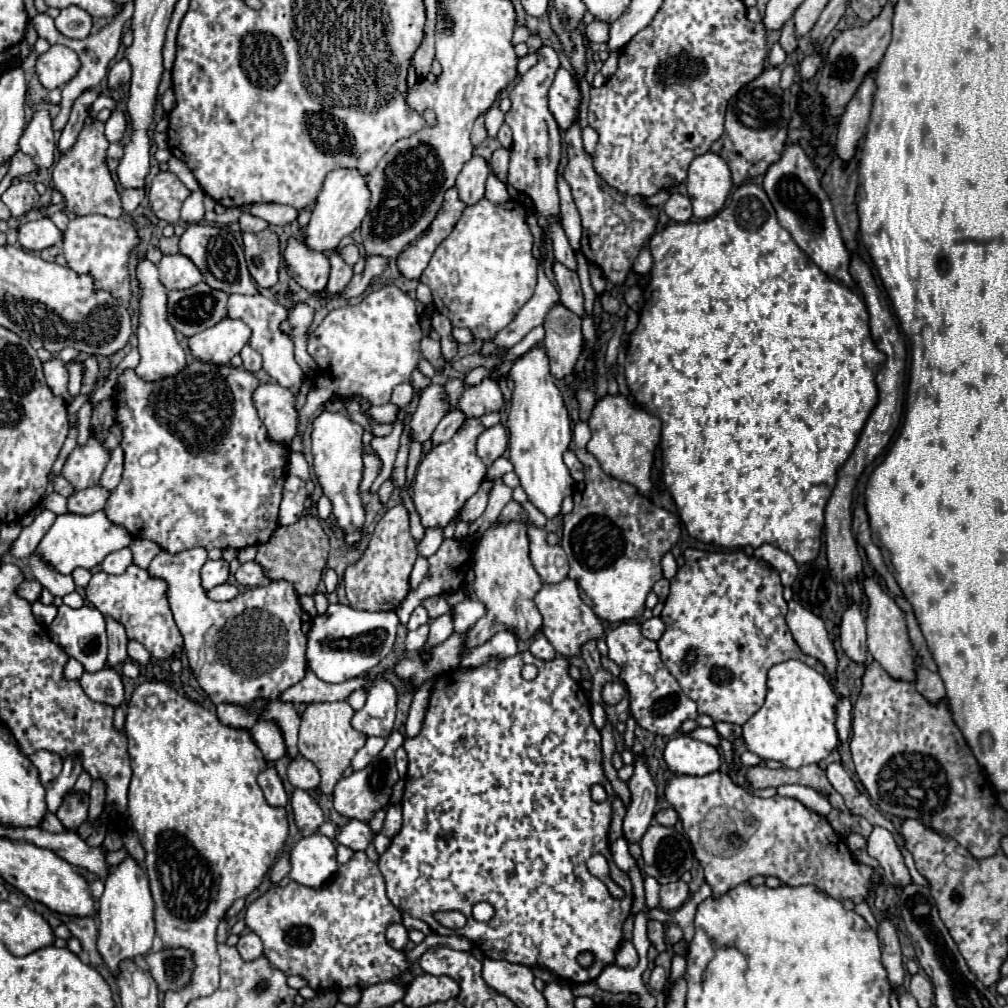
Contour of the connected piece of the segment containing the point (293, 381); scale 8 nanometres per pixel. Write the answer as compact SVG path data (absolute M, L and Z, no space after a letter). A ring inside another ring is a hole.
M231 294L229 298L229 318L239 318L243 322L249 324L249 328L253 330L251 334L251 348L255 348L261 356L263 356L263 370L283 388L291 390L295 396L299 396L299 388L303 384L305 372L301 370L301 366L295 362L295 346L293 346L293 338L289 334L285 334L281 330L281 322L287 320L287 310L275 302L269 300L261 294L257 296L243 296L243 294Z

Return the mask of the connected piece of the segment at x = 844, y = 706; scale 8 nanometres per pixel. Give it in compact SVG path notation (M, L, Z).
M841 696L837 706L837 734L839 734L839 742L841 744L849 744L849 738L851 738L851 726L853 726L853 704L849 698Z

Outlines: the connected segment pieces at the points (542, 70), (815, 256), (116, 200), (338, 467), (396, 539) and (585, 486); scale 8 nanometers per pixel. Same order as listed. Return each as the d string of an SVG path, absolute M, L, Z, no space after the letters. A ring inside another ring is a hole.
M541 46L539 62L519 76L519 82L511 88L511 110L505 114L505 122L513 132L513 146L511 146L511 162L507 172L507 182L527 194L539 218L539 228L543 230L543 242L539 246L541 258L539 264L545 260L545 240L549 238L549 226L561 222L559 218L559 196L557 196L557 166L561 160L561 130L557 130L557 122L547 106L547 92L553 84L555 72L559 70L559 56L551 46Z
M787 144L783 148L781 160L769 166L763 188L769 194L769 200L777 212L779 224L793 236L797 246L811 256L811 260L825 272L825 268L839 268L833 272L833 278L843 282L849 288L857 288L857 282L853 280L849 272L851 254L845 246L845 240L841 236L839 224L835 220L835 212L831 206L831 200L827 192L821 186L821 180L817 176L817 170L805 150L799 144Z
M91 122L83 126L75 144L59 156L53 168L53 186L65 196L65 206L77 216L101 214L107 218L121 218L121 198L105 164L105 150L109 142L103 136L103 124Z
M321 410L321 414L313 420L311 442L313 442L313 456L315 456L315 474L319 484L323 486L325 496L333 502L333 514L337 524L343 528L345 538L349 544L359 540L359 532L365 520L365 512L361 506L361 474L363 474L363 444L361 444L363 428L355 424L345 412L329 412Z
M401 504L395 508L389 508L383 518L377 522L373 538L363 552L363 556L347 566L343 574L345 592L349 598L349 604L355 610L367 610L367 612L383 612L383 610L399 610L401 602L409 594L409 576L417 558L417 546L413 542L413 536L409 532L409 510Z
M579 420L573 428L573 450L585 464L585 480L575 494L573 512L563 516L561 548L571 566L569 578L593 600L593 612L601 620L635 620L643 614L645 598L653 590L653 584L663 578L661 558L679 540L681 522L675 514L643 498L631 484L607 476L599 460L587 452L589 440L589 426Z

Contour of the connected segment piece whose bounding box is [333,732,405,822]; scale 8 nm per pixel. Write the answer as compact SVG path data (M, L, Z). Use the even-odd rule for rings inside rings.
M393 732L389 738L387 738L387 744L385 748L373 758L373 762L369 762L363 770L359 772L353 772L351 776L347 778L341 778L335 786L335 792L333 792L333 800L335 800L335 810L345 816L345 818L357 818L361 822L369 822L373 818L373 812L383 808L387 802L389 802L389 796L391 796L391 788L393 784L399 780L399 774L395 770L395 750L403 744L405 736L399 734L399 732Z

